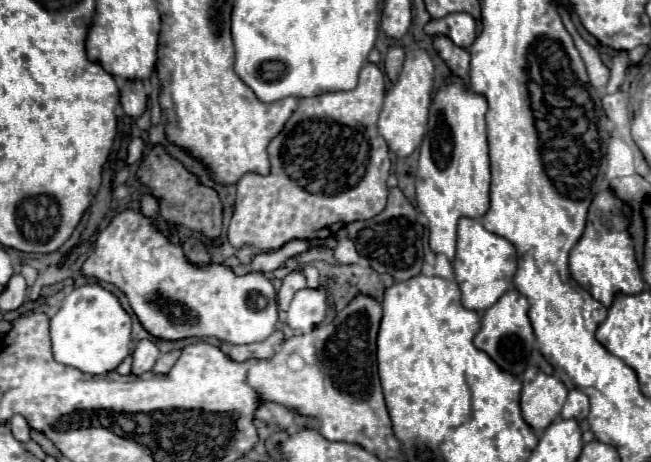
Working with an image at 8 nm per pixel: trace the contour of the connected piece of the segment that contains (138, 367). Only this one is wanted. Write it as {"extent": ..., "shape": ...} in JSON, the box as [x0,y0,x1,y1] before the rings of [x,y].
{"extent":[132,340,160,376],"shape":[[[140,340],[140,342],[136,344],[134,354],[132,354],[132,358],[134,358],[134,362],[132,362],[132,374],[134,374],[134,376],[140,376],[140,374],[144,374],[144,372],[150,372],[152,366],[154,366],[154,362],[158,360],[158,356],[160,356],[160,352],[158,352],[158,348],[154,346],[154,342],[150,342],[150,340]]]}

